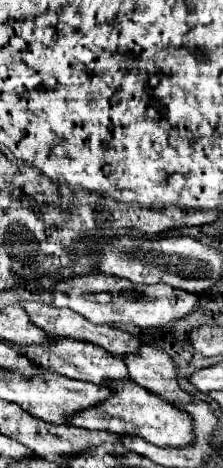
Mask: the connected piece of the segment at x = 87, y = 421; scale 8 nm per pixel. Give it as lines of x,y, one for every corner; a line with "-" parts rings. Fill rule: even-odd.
118,382
114,384
118,390
118,396
104,400
102,404
88,408
86,412
78,412
70,418
70,424
88,428
88,430
108,430
116,434
130,434
138,436
158,448
188,448
194,444
194,420
188,418
188,414
180,412
174,404
168,404
168,400
162,400
164,396
156,396
156,392
146,392
146,388
140,388
132,382

